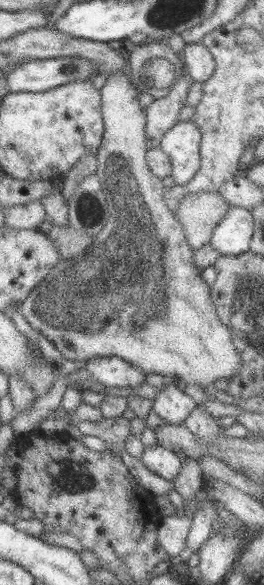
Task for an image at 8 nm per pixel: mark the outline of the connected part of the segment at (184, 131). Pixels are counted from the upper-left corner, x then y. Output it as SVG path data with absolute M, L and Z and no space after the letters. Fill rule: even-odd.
M190 121L175 123L160 140L159 148L169 158L174 184L185 185L200 164L200 130Z

